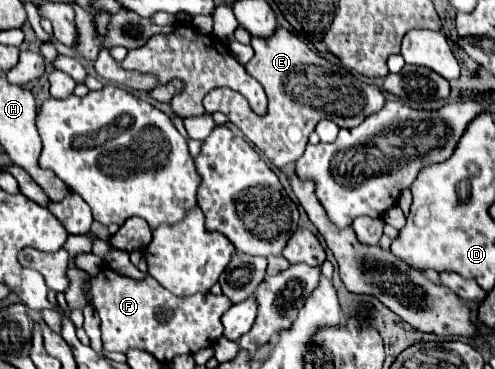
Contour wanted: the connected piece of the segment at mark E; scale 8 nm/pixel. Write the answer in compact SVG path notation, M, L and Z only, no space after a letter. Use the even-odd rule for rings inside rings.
M279 28L271 38L253 38L251 46L255 56L245 68L259 80L269 96L267 114L257 116L247 100L229 88L211 90L203 100L203 108L207 114L223 112L277 168L285 168L289 162L295 162L295 158L303 156L309 134L321 120L331 120L339 128L355 128L385 106L385 94L375 84L367 84L343 66L327 62L307 42L285 28Z

